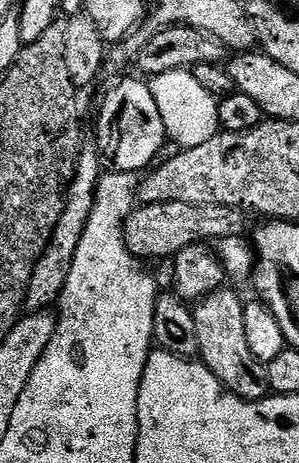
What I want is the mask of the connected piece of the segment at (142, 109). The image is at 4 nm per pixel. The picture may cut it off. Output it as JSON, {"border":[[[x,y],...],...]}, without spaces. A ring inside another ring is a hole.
{"border":[[[146,80],[123,81],[116,89],[108,91],[107,98],[99,109],[97,148],[102,160],[112,170],[134,174],[138,174],[139,169],[146,170],[152,164],[150,161],[162,151],[163,144],[168,144],[168,141],[161,111],[157,111],[151,86]]]}

